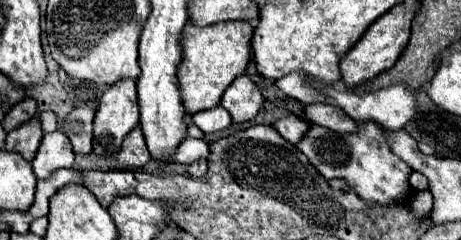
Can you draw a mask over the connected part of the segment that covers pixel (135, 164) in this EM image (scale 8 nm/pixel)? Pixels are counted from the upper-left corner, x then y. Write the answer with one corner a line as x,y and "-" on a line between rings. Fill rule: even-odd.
136,126
136,130
132,130
122,144
122,150
114,156
110,156
114,162
116,170
126,170
126,168
142,168
148,164
150,160
150,152
146,148
144,136
140,126

